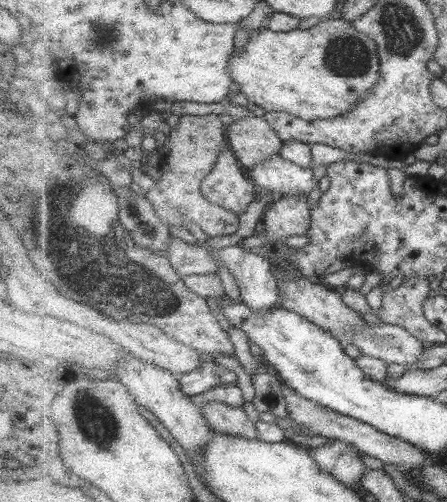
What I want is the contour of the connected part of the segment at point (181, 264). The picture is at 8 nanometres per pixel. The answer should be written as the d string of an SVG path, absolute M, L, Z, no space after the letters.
M175 237L166 256L173 269L181 276L215 275L219 270L219 264L211 256L209 249L204 249L197 244L187 244Z

